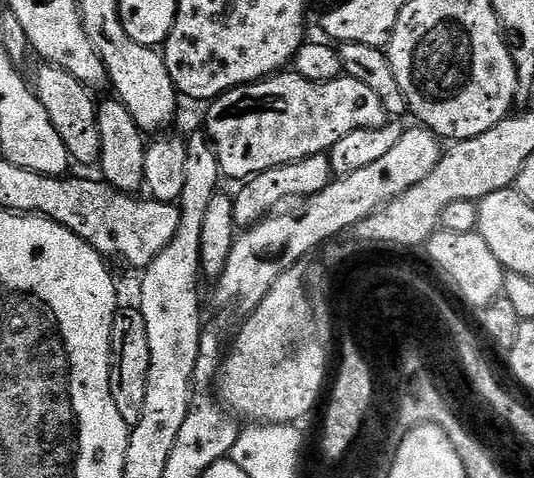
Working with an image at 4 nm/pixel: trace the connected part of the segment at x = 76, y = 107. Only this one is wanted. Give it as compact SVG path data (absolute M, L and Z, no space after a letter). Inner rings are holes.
M42 63L41 69L31 76L31 87L36 92L43 110L47 110L47 118L51 118L51 126L69 152L69 159L74 165L96 165L101 159L99 150L99 122L97 121L98 101L93 100L94 93L85 87L79 78L71 78L67 70L57 68L53 64Z

